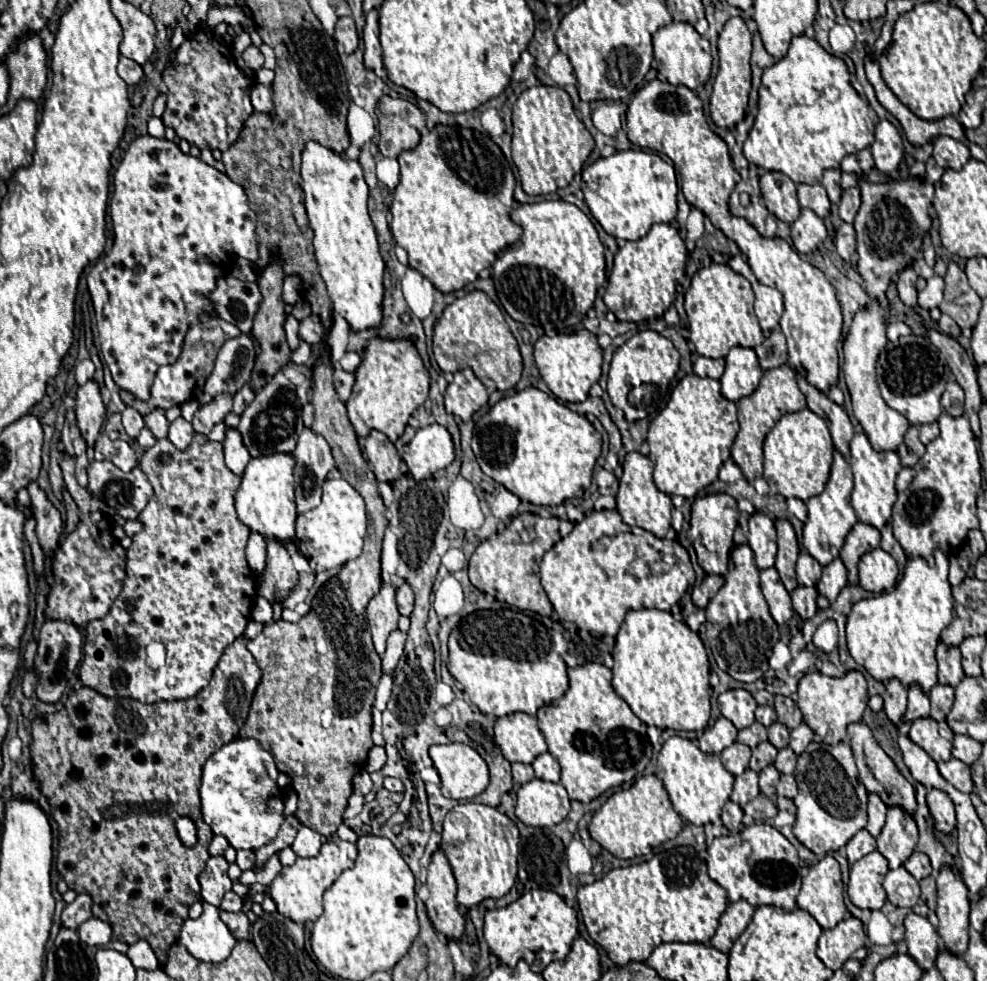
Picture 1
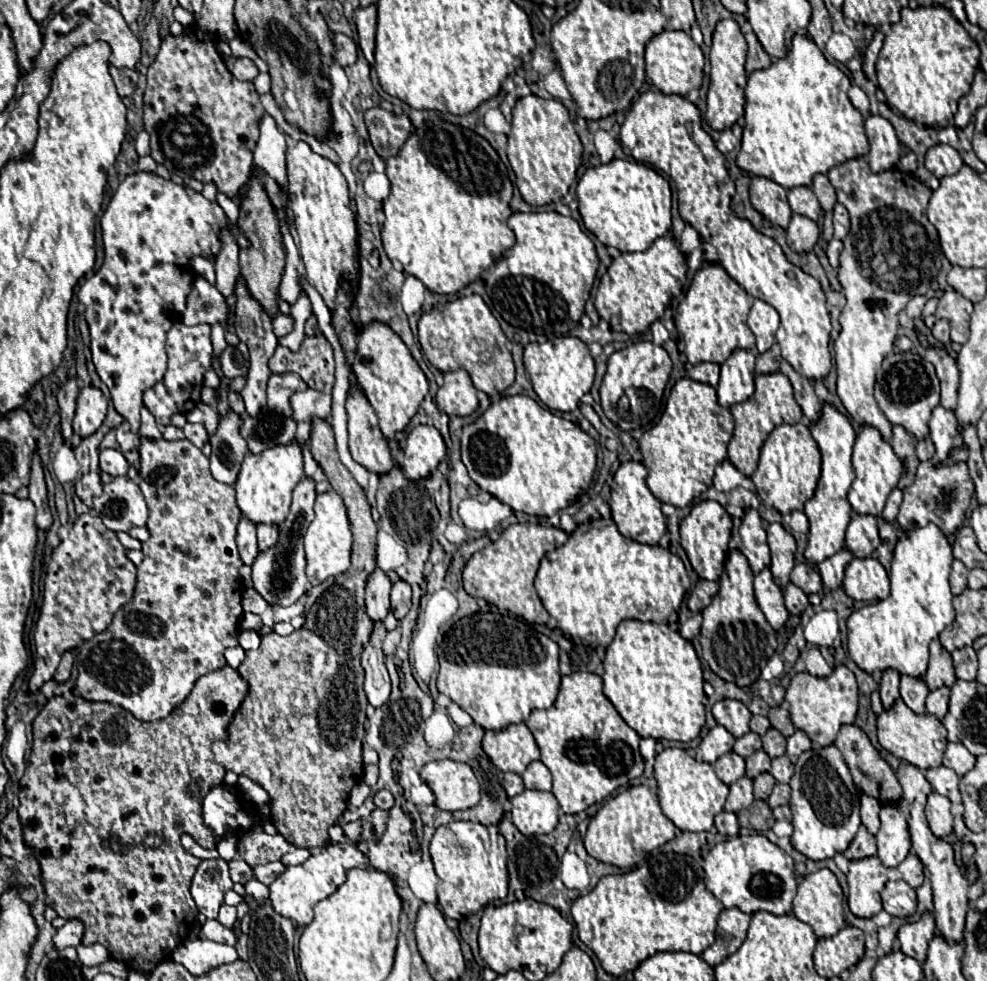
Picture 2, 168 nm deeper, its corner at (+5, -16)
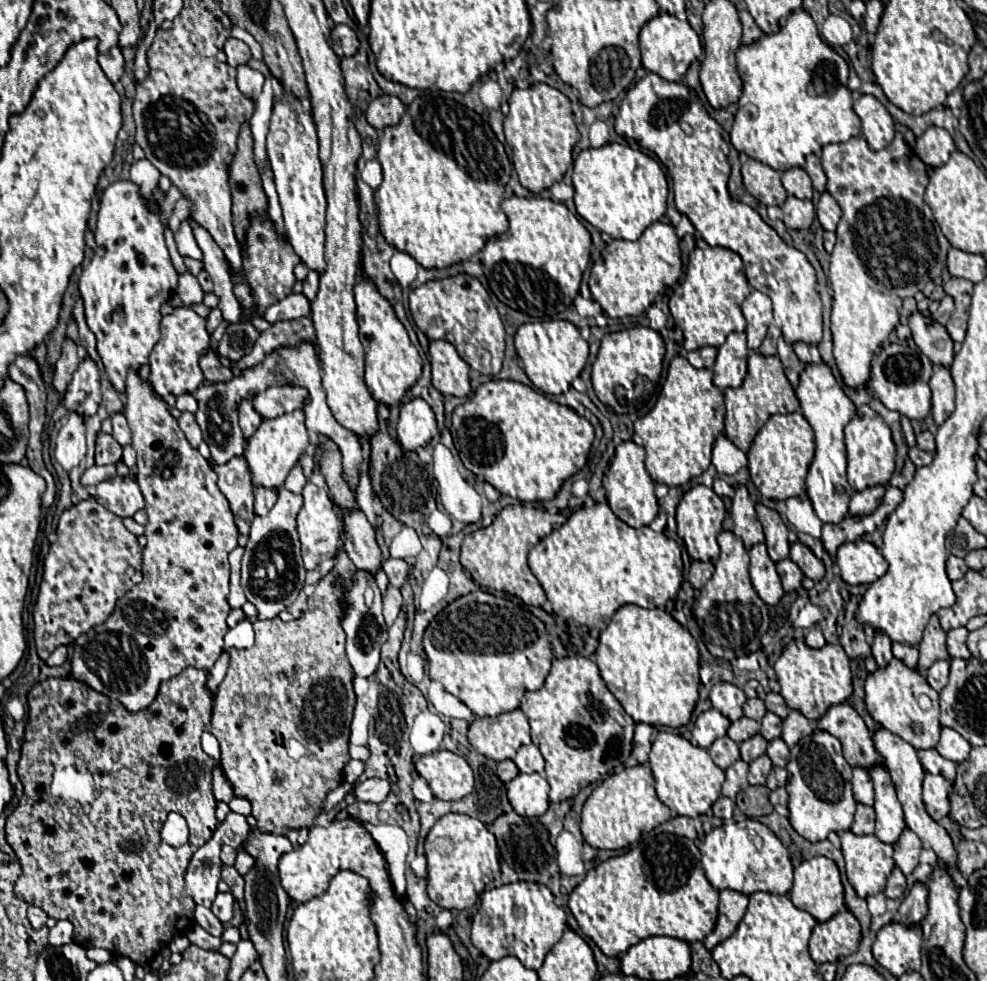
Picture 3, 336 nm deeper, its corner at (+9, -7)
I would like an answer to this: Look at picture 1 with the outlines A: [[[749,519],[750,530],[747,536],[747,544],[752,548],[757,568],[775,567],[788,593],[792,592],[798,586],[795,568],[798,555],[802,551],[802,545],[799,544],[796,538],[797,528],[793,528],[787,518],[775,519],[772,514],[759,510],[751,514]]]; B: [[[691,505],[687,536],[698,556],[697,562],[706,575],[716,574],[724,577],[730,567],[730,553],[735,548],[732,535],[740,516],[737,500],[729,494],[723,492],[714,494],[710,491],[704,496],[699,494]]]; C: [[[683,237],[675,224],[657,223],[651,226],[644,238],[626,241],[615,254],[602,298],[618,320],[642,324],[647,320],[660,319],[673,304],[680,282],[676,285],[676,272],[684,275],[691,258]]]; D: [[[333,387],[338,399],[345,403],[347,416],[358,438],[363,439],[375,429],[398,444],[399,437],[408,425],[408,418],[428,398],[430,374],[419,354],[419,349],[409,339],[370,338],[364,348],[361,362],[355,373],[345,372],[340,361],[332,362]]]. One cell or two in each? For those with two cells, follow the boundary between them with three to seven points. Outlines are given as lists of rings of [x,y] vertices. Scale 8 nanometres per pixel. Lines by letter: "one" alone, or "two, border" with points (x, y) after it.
A: two, border (775, 519), (776, 543), (775, 566)
B: one
C: one
D: two, border (355, 373), (351, 391), (346, 402)

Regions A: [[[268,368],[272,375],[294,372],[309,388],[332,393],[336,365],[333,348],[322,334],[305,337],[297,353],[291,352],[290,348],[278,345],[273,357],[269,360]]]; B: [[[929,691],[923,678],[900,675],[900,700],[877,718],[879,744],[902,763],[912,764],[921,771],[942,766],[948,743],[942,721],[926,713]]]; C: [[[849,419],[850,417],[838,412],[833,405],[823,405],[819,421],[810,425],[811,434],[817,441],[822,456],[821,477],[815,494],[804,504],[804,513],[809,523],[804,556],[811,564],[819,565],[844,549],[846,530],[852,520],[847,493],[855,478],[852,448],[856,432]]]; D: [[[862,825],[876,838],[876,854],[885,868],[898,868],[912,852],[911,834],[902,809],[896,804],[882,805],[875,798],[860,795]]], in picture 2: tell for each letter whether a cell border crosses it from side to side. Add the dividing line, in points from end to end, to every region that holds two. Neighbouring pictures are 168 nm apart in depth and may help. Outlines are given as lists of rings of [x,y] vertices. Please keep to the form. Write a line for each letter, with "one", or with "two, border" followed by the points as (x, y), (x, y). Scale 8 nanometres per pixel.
A: one
B: two, border (900, 700), (912, 711), (920, 714), (925, 713)
C: one
D: two, border (882, 805), (879, 809), (879, 826), (875, 836)

